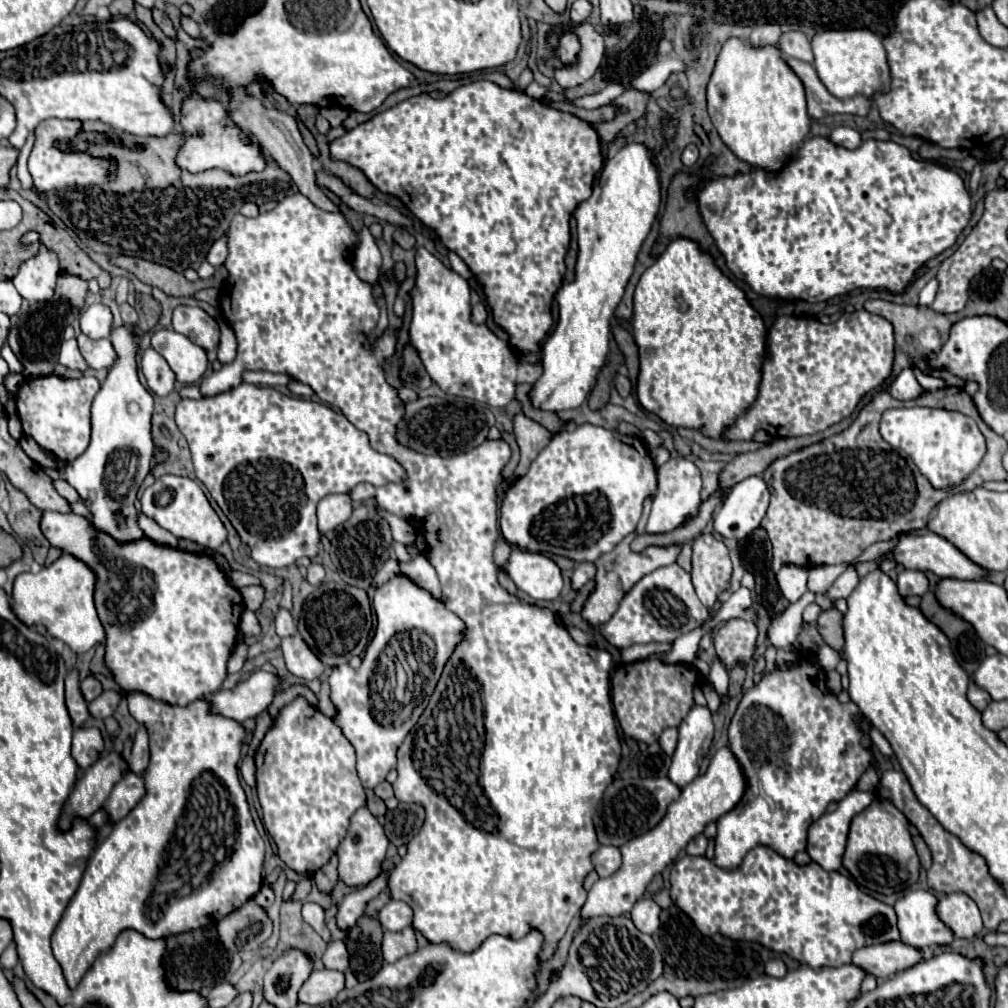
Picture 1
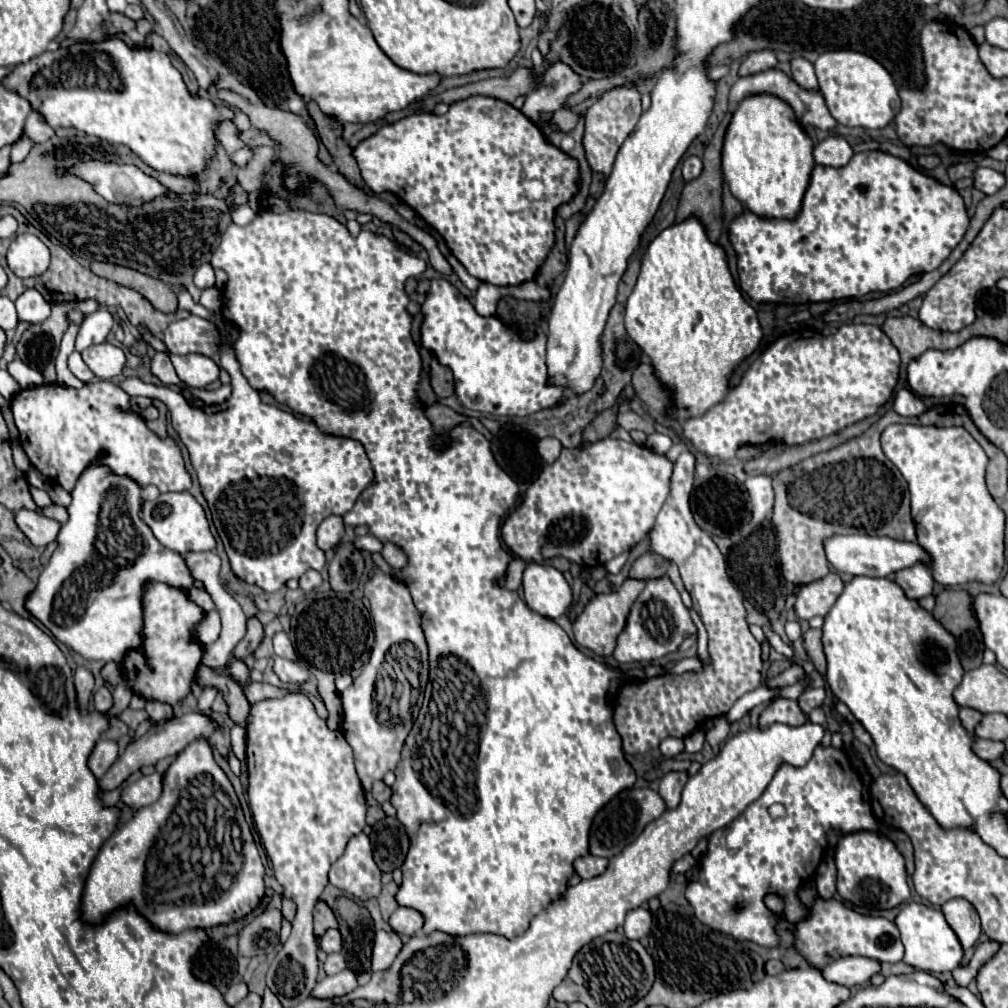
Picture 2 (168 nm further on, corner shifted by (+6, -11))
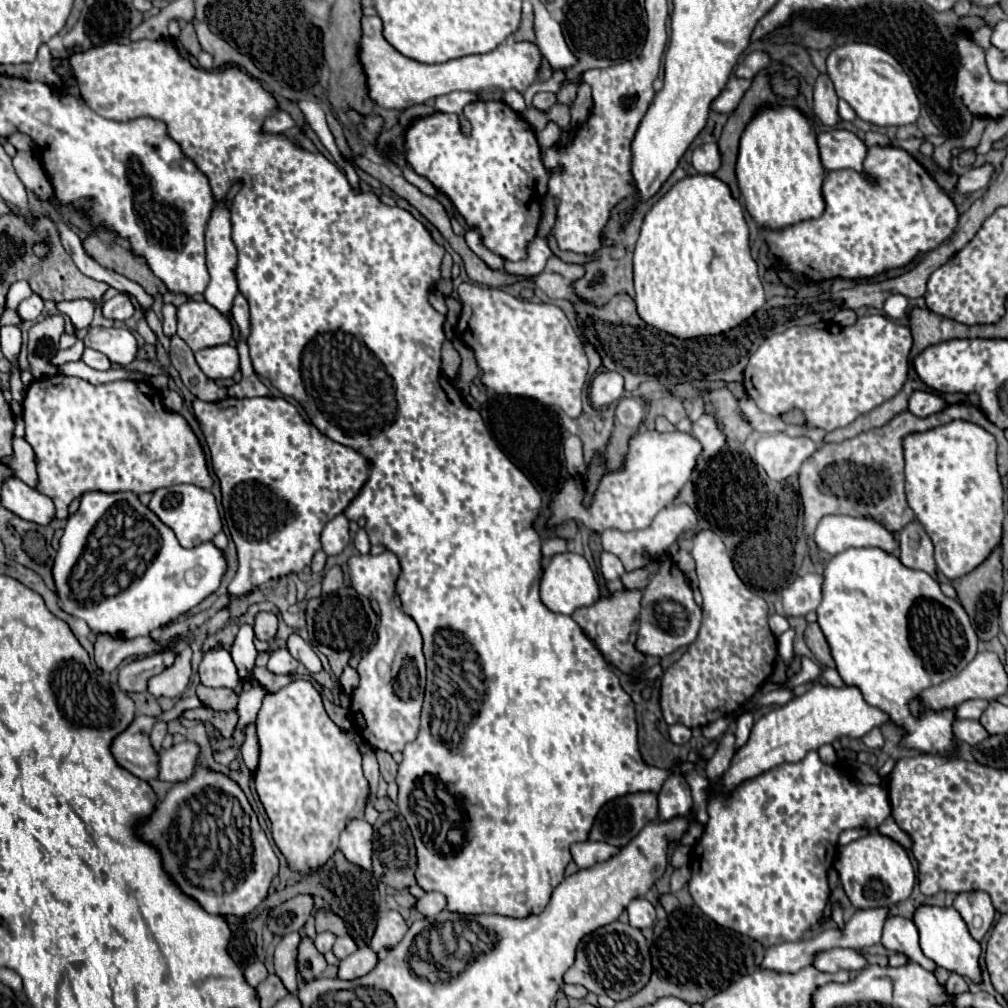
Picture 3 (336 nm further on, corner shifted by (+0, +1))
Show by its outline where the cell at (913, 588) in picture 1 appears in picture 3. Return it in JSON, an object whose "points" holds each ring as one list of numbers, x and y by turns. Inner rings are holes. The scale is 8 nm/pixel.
{"points":[[914,520,912,524,904,526,898,532,898,544,900,544,900,562,914,570,924,570,932,576,936,576,936,564,934,564,934,546,930,536,926,534,924,526]]}

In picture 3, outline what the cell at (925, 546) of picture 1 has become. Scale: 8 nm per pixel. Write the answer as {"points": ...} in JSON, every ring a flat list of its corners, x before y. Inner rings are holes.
{"points":[[824,516,814,532,814,542,822,552,832,556,860,546,878,546,886,552,892,552,898,546,894,534,882,524,872,518,854,516]]}

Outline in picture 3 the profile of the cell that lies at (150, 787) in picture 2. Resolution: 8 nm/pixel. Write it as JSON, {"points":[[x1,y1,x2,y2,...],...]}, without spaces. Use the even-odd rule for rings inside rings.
{"points":[[180,742,160,752,160,780,182,782,194,774,194,766,200,756,196,742]]}

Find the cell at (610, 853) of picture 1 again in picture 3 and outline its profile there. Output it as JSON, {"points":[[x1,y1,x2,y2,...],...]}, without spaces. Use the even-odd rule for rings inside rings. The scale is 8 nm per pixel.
{"points":[[586,840,586,842,572,844,570,852,572,852,572,860,578,864,578,868,584,870,584,868,592,868,594,864,610,860,620,850,616,846,610,846,610,844,604,844,604,842]]}

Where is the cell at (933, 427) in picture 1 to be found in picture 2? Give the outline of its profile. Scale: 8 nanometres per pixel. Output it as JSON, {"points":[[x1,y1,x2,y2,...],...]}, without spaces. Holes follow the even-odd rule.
{"points":[[890,424,882,432,880,442,886,458,894,462,894,466,908,482,918,544,932,556,930,570,934,580,944,586,964,586,972,580,982,584,996,582,1004,568,1006,514,986,490,988,456,982,446,964,428,936,428,914,424]]}

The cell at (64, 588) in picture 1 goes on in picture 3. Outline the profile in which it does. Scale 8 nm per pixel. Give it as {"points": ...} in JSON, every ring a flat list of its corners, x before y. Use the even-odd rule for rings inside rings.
{"points":[[88,492,88,494,84,494,80,498,80,510,72,518,68,518,68,522,66,522,64,534,60,538,58,554,54,558,52,574,54,574,58,598,60,598,64,610,68,614,86,620,86,624,92,628,92,632,98,632,98,634,122,634,124,638,136,638,136,636,148,636,152,630,178,620,180,616,184,616,186,612,190,612,194,606,198,606,204,598,208,598,210,594,214,594,218,590,218,586,220,586,222,576,226,574,226,568,228,568,228,562,226,562,224,552,220,548,216,548,212,542,204,542,204,544,200,544,196,548,190,548,190,550,182,548,178,544,178,540,176,540,176,534,148,506,142,506,136,494,132,494,132,492,116,492,116,494]]}

